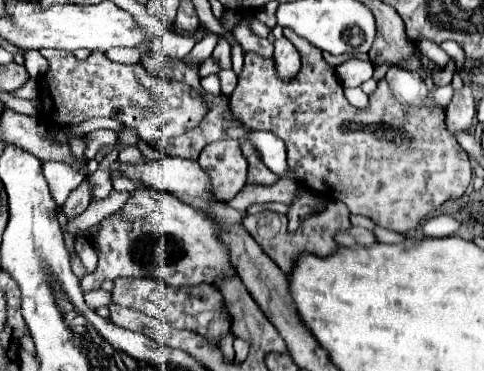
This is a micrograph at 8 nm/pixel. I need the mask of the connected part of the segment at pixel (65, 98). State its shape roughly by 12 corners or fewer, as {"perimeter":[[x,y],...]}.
{"perimeter":[[91,52],[40,53],[49,124],[115,118],[147,144],[207,114],[193,88]]}

